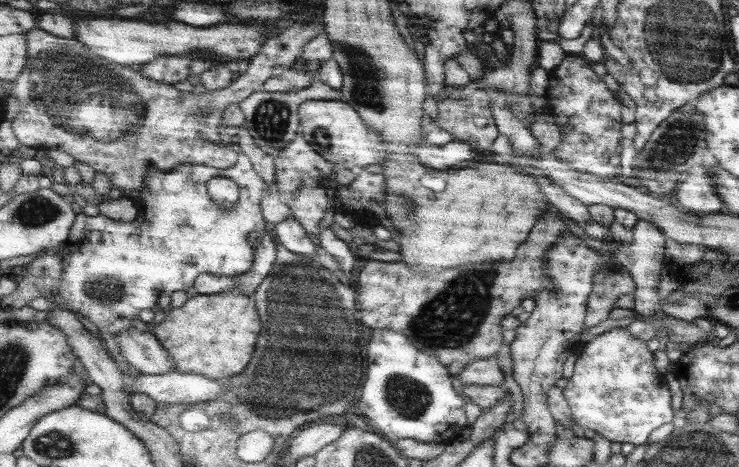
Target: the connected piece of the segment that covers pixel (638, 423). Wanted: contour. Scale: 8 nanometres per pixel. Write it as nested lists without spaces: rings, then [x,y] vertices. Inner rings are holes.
[[[621,327],[609,329],[582,345],[581,352],[576,354],[573,376],[567,379],[567,384],[562,389],[569,406],[570,418],[582,429],[591,430],[610,443],[646,446],[649,434],[661,425],[671,423],[674,413],[671,410],[669,390],[664,386],[664,378],[655,369],[653,354],[644,342],[633,338]]]

